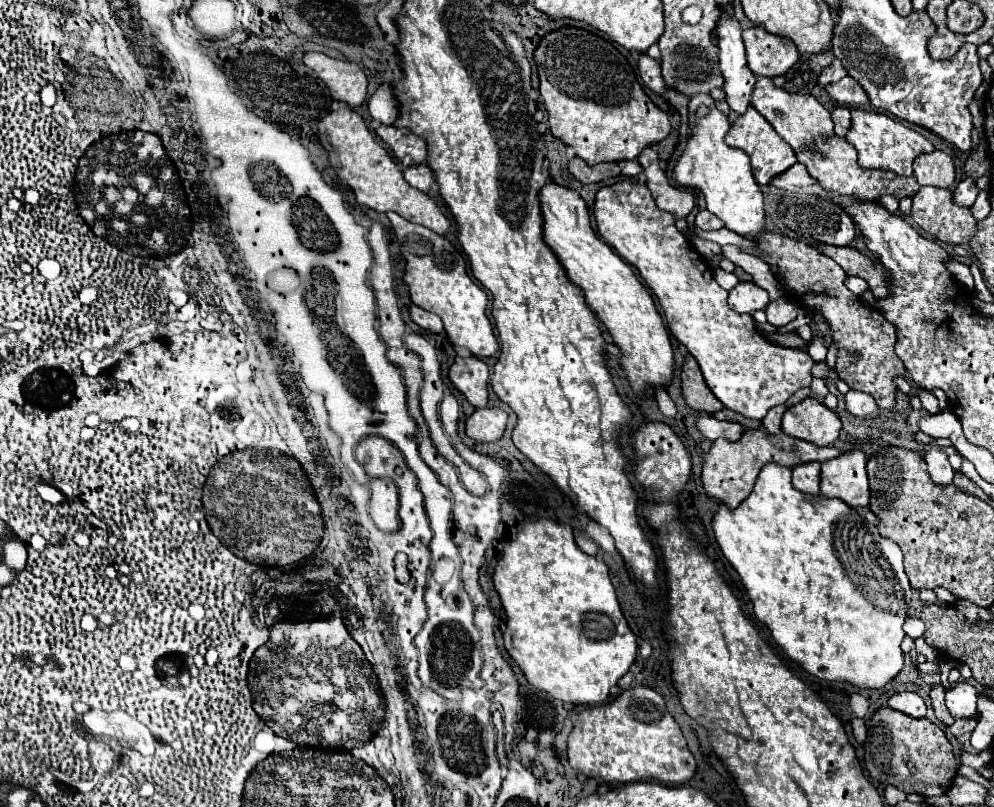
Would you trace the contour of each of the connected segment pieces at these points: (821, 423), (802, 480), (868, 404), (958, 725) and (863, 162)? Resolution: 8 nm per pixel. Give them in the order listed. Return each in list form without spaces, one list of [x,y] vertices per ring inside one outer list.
[[[813,397],[789,407],[783,415],[783,433],[813,445],[833,445],[841,431],[841,419]]]
[[[807,463],[807,465],[797,465],[793,469],[793,487],[799,489],[801,493],[813,493],[819,495],[819,463]]]
[[[853,389],[845,393],[845,409],[855,417],[867,417],[867,419],[879,411],[875,399],[871,399],[867,393],[853,391]]]
[[[971,717],[971,719],[957,719],[951,725],[949,733],[951,733],[951,737],[963,737],[965,733],[971,733],[975,729],[975,725],[977,725],[977,719],[975,717]]]
[[[851,109],[851,129],[847,131],[847,141],[853,143],[857,149],[857,161],[865,169],[887,169],[899,175],[913,175],[913,159],[921,153],[935,151],[933,143],[927,141],[921,133],[913,131],[911,127],[903,125],[901,121],[891,119],[889,115],[865,111],[865,109]]]

